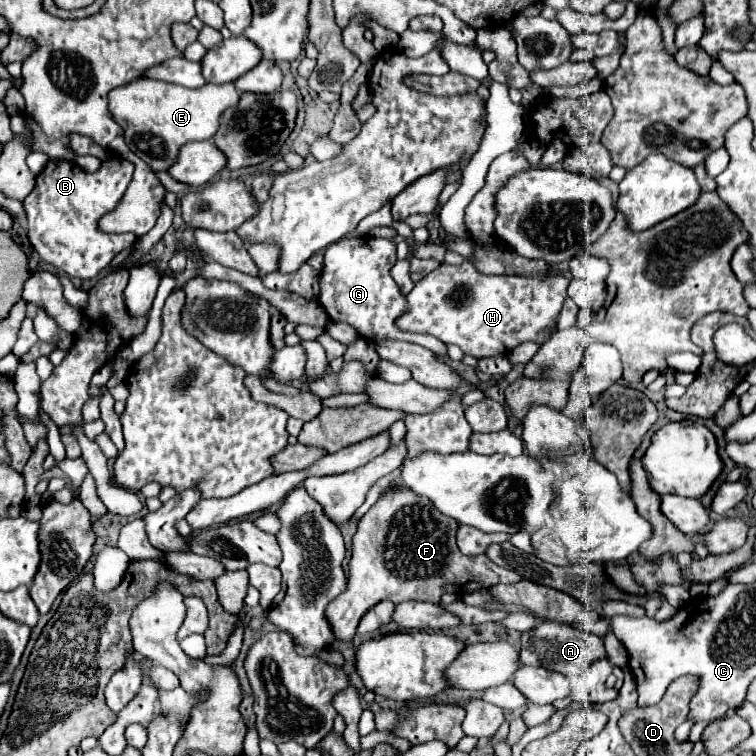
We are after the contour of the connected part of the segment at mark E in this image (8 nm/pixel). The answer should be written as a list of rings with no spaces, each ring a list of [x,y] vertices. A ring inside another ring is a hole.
[[[140,78],[110,92],[110,110],[124,128],[126,144],[152,170],[166,172],[178,158],[180,148],[192,140],[210,140],[218,126],[220,114],[238,104],[240,92],[234,84],[206,84],[202,88],[184,88],[162,80]]]

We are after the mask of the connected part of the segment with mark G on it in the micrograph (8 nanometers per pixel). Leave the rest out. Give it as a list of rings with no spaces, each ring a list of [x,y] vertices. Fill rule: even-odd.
[[[342,238],[326,248],[324,254],[324,268],[320,274],[320,304],[324,306],[326,314],[334,322],[348,322],[352,324],[362,338],[368,340],[404,340],[414,342],[436,356],[446,356],[448,348],[444,342],[430,338],[426,334],[410,334],[402,332],[394,326],[394,318],[406,310],[406,298],[402,296],[398,284],[390,276],[390,268],[396,264],[396,244],[386,238]]]

